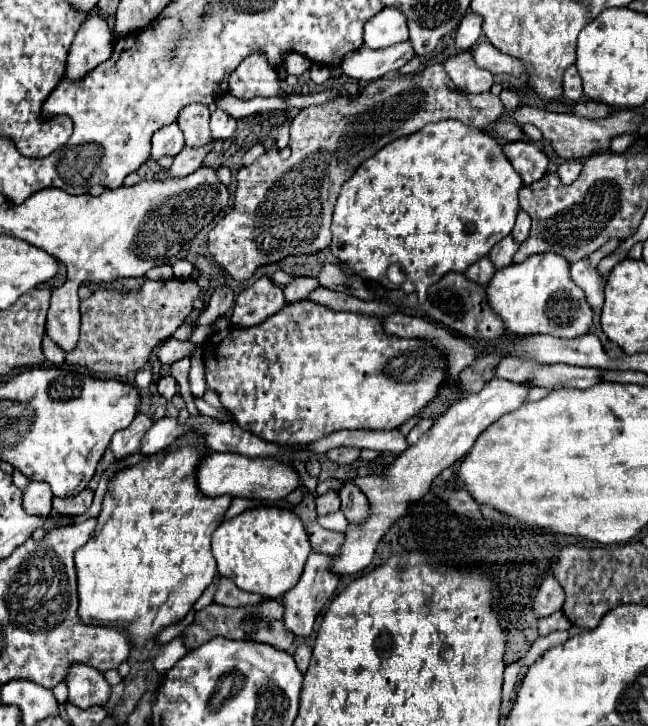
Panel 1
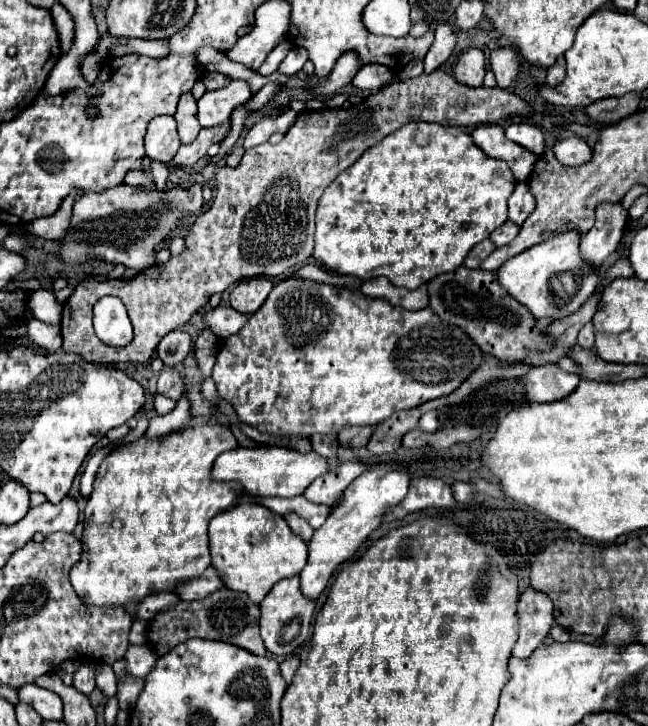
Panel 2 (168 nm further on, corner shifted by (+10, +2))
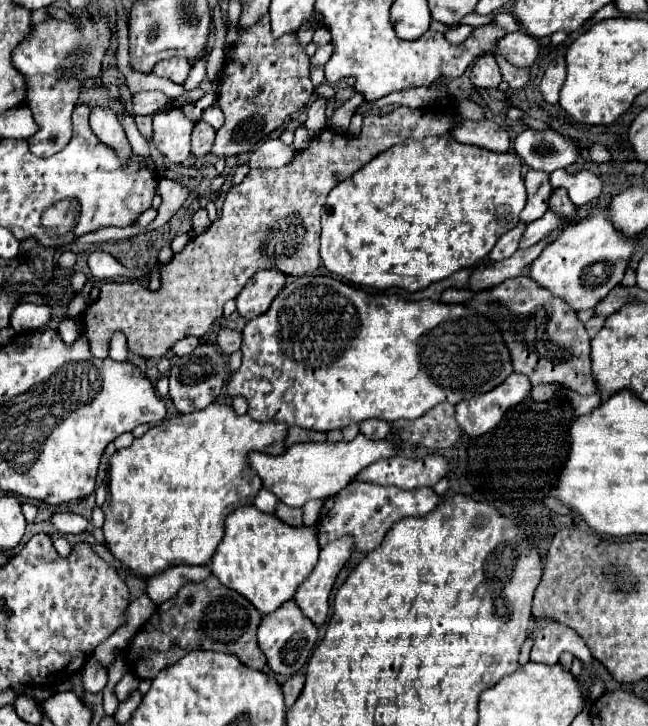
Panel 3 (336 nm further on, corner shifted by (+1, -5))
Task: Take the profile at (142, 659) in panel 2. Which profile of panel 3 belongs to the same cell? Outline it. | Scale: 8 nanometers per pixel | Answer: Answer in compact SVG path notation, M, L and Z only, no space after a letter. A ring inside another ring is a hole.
M127 672L127 674L115 684L113 692L115 692L115 696L117 696L119 700L125 700L133 690L137 690L137 684L139 684L139 678L137 678L133 672Z

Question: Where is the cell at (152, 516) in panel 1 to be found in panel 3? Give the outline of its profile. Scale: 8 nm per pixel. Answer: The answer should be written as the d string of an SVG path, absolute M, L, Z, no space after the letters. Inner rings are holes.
M221 402L155 424L141 438L135 438L129 448L121 448L111 456L109 494L103 504L107 550L141 578L163 572L171 564L207 564L223 538L227 514L241 504L249 504L249 500L253 502L257 492L263 488L261 478L251 470L249 452L283 454L287 448L285 438L285 424L257 422L249 418L249 414L237 416L233 406Z

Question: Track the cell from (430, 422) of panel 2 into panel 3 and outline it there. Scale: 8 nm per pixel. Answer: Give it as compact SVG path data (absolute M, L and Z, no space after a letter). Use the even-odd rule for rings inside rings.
M513 372L503 384L487 394L477 394L471 400L463 400L455 406L457 422L469 436L481 436L495 428L503 414L525 400L531 392L531 382L527 376Z

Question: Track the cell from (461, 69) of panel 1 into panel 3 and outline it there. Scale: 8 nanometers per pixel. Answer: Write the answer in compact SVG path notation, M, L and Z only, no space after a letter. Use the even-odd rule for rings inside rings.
M493 54L477 58L471 68L471 82L477 88L497 88L501 84L501 72Z

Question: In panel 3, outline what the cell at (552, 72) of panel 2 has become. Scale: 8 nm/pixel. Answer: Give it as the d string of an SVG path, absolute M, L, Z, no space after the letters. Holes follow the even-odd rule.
M557 58L547 70L545 70L545 76L539 84L541 88L541 94L543 98L549 102L549 104L555 104L559 100L559 90L563 86L563 80L565 80L565 60L563 58Z

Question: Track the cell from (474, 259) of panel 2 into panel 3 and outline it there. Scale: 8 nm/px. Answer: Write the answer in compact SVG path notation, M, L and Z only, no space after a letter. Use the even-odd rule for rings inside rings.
M517 224L513 230L509 230L507 234L503 234L503 236L497 240L495 248L491 250L489 258L491 258L491 260L495 260L495 262L509 258L509 256L519 248L519 240L521 240L523 228L525 228L525 224Z

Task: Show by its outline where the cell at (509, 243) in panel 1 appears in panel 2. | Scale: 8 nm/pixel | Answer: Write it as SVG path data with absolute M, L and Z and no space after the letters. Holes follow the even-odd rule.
M506 221L502 227L498 227L498 229L490 235L490 239L494 239L494 245L496 245L496 247L504 247L506 243L510 243L510 241L518 235L518 231L520 231L518 225L514 225L512 221Z

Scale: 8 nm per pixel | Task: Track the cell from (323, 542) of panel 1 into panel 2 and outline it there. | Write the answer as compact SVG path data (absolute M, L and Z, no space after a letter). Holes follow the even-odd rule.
M288 513L284 519L288 521L290 529L292 529L298 537L302 537L306 543L310 543L310 537L314 535L314 529L310 529L310 525L306 525L306 521L302 521L302 517L298 517L296 513Z

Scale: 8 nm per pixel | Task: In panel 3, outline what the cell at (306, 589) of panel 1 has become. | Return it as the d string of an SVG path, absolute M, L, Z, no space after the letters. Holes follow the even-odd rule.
M289 600L283 606L279 606L275 612L265 614L257 630L257 644L265 654L267 666L273 674L279 676L293 676L297 672L303 672L315 642L317 642L317 628L309 618L303 616L295 600Z

